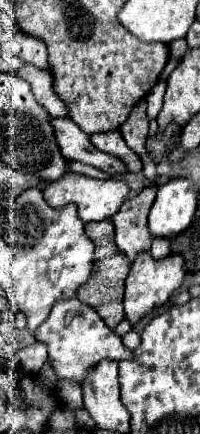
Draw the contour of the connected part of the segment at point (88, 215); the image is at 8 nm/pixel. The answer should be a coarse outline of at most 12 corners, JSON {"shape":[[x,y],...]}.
{"shape":[[67,170],[43,188],[51,208],[75,204],[83,222],[109,220],[127,182]]}

